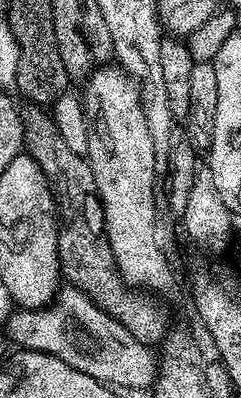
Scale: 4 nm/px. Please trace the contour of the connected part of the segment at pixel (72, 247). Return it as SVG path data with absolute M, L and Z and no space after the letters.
M29 107L29 110L26 108L23 118L25 120L25 149L29 156L35 159L35 163L39 163L49 189L53 193L53 201L57 205L57 250L62 278L74 288L85 292L100 309L107 311L107 315L111 315L111 319L119 319L119 323L123 323L123 327L127 327L127 331L131 331L139 343L153 347L164 342L170 332L171 324L169 325L169 317L165 314L164 307L157 302L160 300L148 291L132 288L122 279L120 271L117 270L115 255L111 251L111 243L105 234L105 216L99 199L99 191L95 187L95 175L91 175L88 160L82 154L71 151L67 143L63 143L63 135L59 135L52 116L44 108Z

